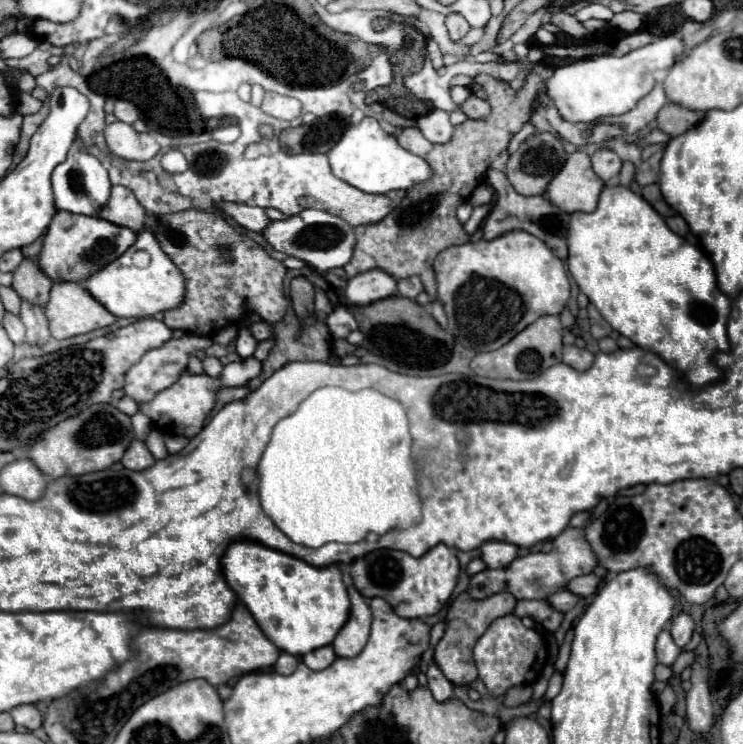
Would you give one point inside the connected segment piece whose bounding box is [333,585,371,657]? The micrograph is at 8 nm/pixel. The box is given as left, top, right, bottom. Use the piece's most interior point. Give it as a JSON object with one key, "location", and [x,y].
{"location":[351,639]}

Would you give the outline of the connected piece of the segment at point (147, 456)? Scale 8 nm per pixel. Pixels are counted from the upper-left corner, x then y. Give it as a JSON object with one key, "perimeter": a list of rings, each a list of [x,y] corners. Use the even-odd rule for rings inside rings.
{"perimeter":[[[133,439],[133,443],[129,445],[129,449],[125,451],[121,463],[127,467],[127,469],[133,469],[133,471],[143,471],[147,467],[151,467],[155,463],[155,457],[151,455],[151,451],[147,449],[147,445],[139,439]]]}

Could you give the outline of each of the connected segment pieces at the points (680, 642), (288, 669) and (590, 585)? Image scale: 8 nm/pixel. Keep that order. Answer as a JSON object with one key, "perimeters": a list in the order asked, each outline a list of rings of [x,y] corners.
{"perimeters":[[[[679,613],[671,623],[669,623],[669,633],[673,637],[673,641],[677,643],[677,647],[685,647],[691,639],[691,633],[693,633],[693,619],[687,615],[687,613]]],[[[281,653],[275,663],[275,671],[281,675],[291,675],[295,671],[295,667],[297,667],[297,657],[289,655],[289,653]]],[[[589,573],[589,575],[581,575],[581,577],[577,577],[577,579],[571,579],[571,581],[567,583],[567,589],[569,589],[571,593],[575,593],[575,595],[587,597],[587,595],[593,595],[593,593],[597,591],[599,583],[601,583],[601,579],[595,577],[593,573]]]]}

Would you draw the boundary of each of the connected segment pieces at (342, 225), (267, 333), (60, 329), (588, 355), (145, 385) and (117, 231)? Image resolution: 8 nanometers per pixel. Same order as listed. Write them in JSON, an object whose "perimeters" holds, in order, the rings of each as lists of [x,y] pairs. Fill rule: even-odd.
{"perimeters":[[[[305,209],[299,215],[293,215],[281,221],[271,221],[269,227],[265,227],[261,235],[273,249],[289,257],[297,257],[305,261],[307,265],[317,269],[321,275],[325,275],[329,269],[347,265],[353,255],[353,245],[355,245],[353,227],[341,217],[335,217],[321,209]]],[[[261,321],[261,323],[253,323],[253,327],[249,329],[251,335],[257,339],[257,341],[265,341],[265,339],[271,339],[271,325]]],[[[53,283],[51,293],[49,293],[49,303],[45,305],[43,311],[49,321],[51,337],[55,337],[55,339],[67,339],[67,337],[89,333],[89,331],[115,323],[115,317],[101,303],[97,303],[89,295],[89,291],[83,289],[81,283]]],[[[565,345],[563,347],[563,361],[569,363],[577,371],[585,371],[593,363],[593,353],[587,349],[579,349],[575,345]]],[[[183,335],[181,339],[169,339],[165,345],[157,347],[157,349],[149,349],[139,363],[135,363],[127,375],[125,375],[125,395],[133,397],[137,403],[145,403],[149,401],[155,393],[171,387],[179,375],[183,373],[183,369],[187,367],[187,359],[191,353],[195,353],[197,349],[207,349],[213,341],[209,337],[201,337],[201,335]]],[[[57,211],[49,223],[43,249],[39,253],[39,267],[53,281],[85,281],[107,263],[123,255],[135,243],[135,239],[137,233],[129,231],[129,227],[117,227],[101,217]]]]}

